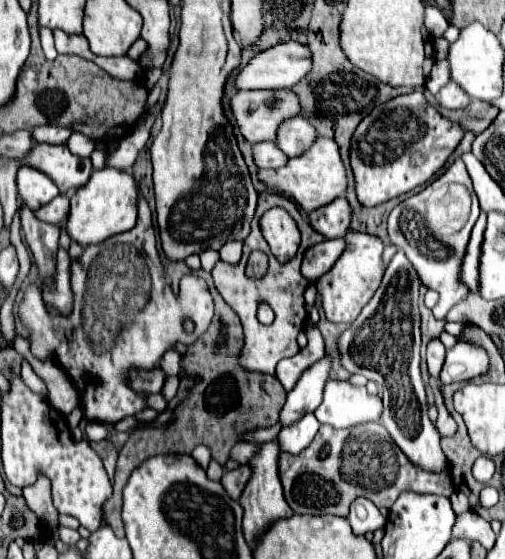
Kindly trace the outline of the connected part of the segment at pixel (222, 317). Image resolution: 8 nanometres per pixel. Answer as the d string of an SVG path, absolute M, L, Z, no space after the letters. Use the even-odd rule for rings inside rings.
M170 262L166 268L168 274L174 274L174 278L182 278L182 274L194 272L196 276L204 278L210 286L216 312L212 318L210 328L192 344L188 346L186 354L182 356L182 374L198 374L198 382L190 390L188 398L180 402L174 408L172 420L164 426L156 428L136 428L126 444L120 450L116 476L114 476L114 492L108 502L104 502L104 520L114 530L118 538L124 538L124 526L122 526L122 488L130 476L130 472L144 462L150 456L156 454L190 454L194 446L204 444L212 450L212 458L218 460L222 466L230 458L232 446L240 440L244 432L256 426L272 426L278 422L278 412L284 406L286 392L280 384L280 380L272 374L260 374L252 370L244 370L238 362L240 350L244 346L242 336L242 324L238 314L224 302L220 292L214 288L210 272L204 270L190 270L184 262Z

